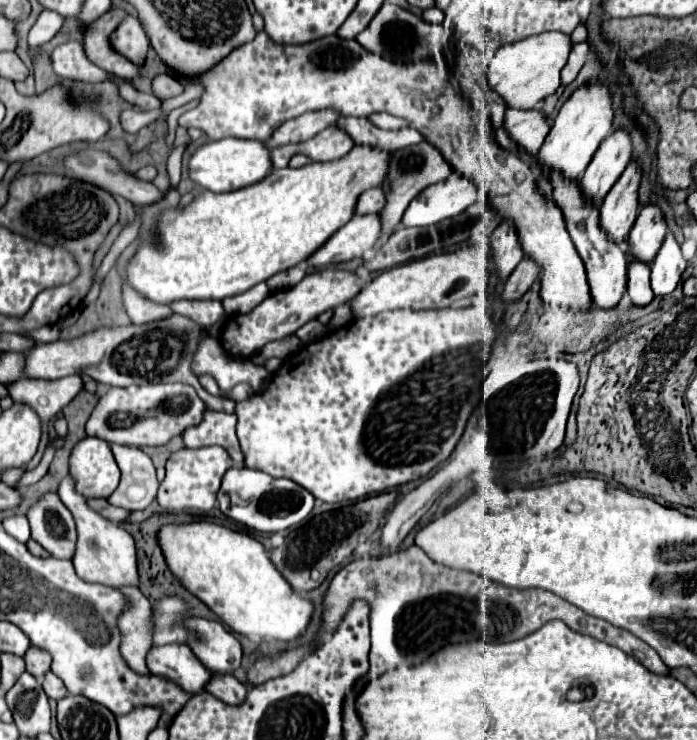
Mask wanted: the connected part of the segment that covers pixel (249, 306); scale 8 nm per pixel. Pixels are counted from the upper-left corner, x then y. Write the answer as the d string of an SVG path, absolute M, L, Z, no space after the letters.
M260 282L242 294L236 294L232 298L224 298L222 306L224 306L226 314L246 314L246 312L254 310L268 294L270 294L270 290L268 290L266 282Z

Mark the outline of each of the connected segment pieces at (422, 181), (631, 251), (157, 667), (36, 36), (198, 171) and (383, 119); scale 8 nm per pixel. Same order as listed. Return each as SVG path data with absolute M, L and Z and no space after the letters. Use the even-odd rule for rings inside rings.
M420 142L416 146L408 146L408 148L400 148L400 150L392 152L392 156L388 160L386 178L380 186L386 194L386 206L378 212L380 224L382 224L382 234L378 240L382 242L382 240L390 238L390 234L396 230L396 224L400 224L402 214L404 214L406 206L410 204L410 200L414 200L424 188L444 182L450 174L452 174L452 168L446 164L440 150L434 148L430 142Z
M654 206L642 208L634 222L634 228L630 230L630 238L626 240L628 260L652 264L664 242L664 236L666 224L662 220L662 212Z
M182 644L152 648L146 662L152 674L178 684L188 694L204 692L212 680L212 672L194 656L190 648L182 648Z
M44 10L36 24L30 28L30 34L28 34L28 46L30 48L38 48L42 44L46 44L48 40L52 40L52 36L60 30L60 26L64 24L64 18L58 16L56 12L52 10Z
M240 138L208 140L206 144L198 146L188 160L188 178L196 186L210 192L230 192L256 184L262 176L268 176L270 170L270 152L266 152L266 146L262 142Z
M374 112L374 114L368 116L368 120L370 120L374 126L382 128L382 130L402 130L402 128L408 128L408 126L410 126L408 120L398 118L398 116L392 116L392 114L388 114L388 112Z

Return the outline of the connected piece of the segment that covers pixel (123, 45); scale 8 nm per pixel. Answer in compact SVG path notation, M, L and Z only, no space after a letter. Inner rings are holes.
M128 16L116 32L110 36L110 43L117 52L128 56L132 62L142 64L146 52L148 52L148 38L140 26L140 22L134 16Z

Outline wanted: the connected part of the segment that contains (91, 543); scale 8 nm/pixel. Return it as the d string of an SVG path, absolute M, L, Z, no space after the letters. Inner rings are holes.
M66 474L58 484L60 500L66 504L66 508L72 512L78 540L76 540L76 552L74 552L74 568L76 574L86 582L98 582L104 586L116 588L118 584L138 584L138 570L136 570L136 548L132 536L116 522L110 522L102 518L98 512L94 512L88 506L88 500L76 492L74 478Z

